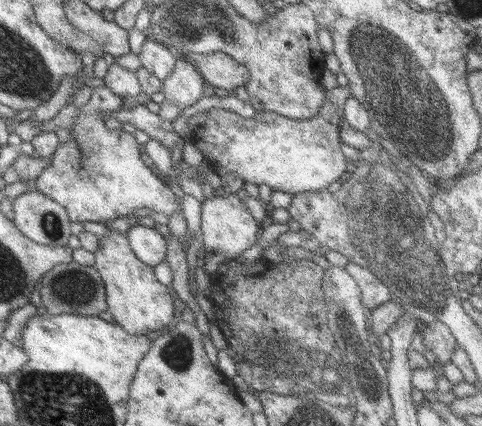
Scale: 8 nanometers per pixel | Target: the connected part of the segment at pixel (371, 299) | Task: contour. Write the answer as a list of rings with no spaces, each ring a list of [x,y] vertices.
[[[349,263],[345,270],[356,281],[361,292],[361,303],[370,312],[377,306],[391,300],[389,288],[378,280],[370,270],[358,267],[358,265],[353,263]]]

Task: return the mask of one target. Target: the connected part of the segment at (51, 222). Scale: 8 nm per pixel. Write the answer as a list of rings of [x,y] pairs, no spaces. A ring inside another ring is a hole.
[[[36,191],[18,196],[12,202],[14,225],[36,244],[66,247],[72,224],[62,205]]]

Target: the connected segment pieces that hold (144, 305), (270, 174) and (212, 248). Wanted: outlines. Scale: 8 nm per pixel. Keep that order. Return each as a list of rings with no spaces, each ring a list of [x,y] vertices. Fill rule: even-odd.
[[[108,230],[108,235],[100,240],[100,249],[94,253],[92,268],[104,283],[107,311],[128,335],[154,337],[174,326],[174,303],[168,288],[158,282],[154,268],[143,264],[132,253],[126,235]]]
[[[338,85],[336,88],[324,90],[324,102],[318,112],[309,119],[294,120],[274,112],[256,112],[254,117],[244,118],[226,109],[214,107],[207,111],[206,122],[194,129],[191,142],[200,150],[203,162],[219,176],[237,174],[244,181],[259,187],[264,184],[272,191],[292,194],[300,192],[318,192],[328,189],[332,182],[342,180],[343,172],[350,163],[342,151],[339,124],[343,117],[343,106],[351,96],[348,86]]]
[[[228,194],[224,198],[214,196],[212,200],[206,199],[201,210],[202,250],[206,251],[205,272],[210,275],[218,271],[222,263],[237,259],[245,250],[248,251],[258,242],[258,228],[260,224],[250,215],[246,205],[236,197],[236,194]]]

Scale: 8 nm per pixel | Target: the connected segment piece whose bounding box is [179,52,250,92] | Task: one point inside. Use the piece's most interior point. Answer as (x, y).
(218, 69)

